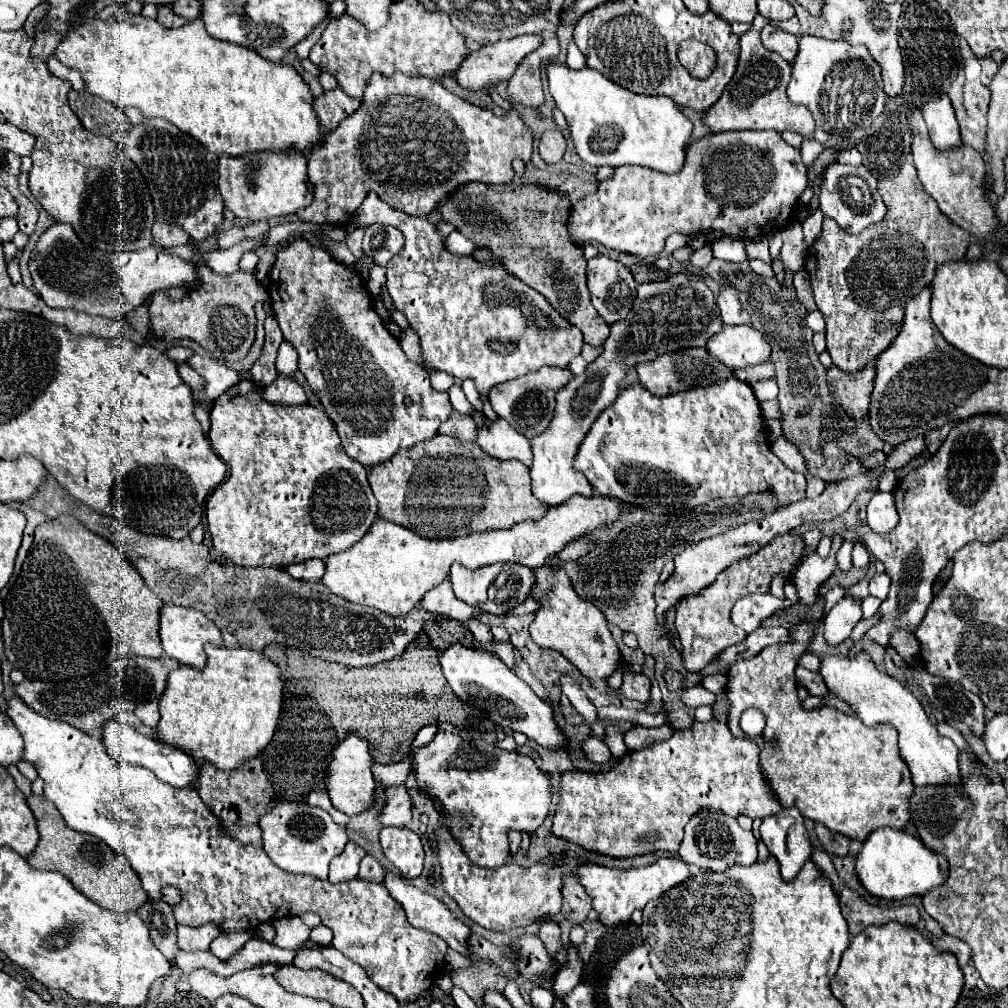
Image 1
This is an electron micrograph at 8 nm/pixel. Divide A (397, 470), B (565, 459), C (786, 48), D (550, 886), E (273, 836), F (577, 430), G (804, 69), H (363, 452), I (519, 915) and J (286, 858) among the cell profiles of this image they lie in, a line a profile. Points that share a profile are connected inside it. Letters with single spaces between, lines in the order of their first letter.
A
B F
C
D I
E J
G
H

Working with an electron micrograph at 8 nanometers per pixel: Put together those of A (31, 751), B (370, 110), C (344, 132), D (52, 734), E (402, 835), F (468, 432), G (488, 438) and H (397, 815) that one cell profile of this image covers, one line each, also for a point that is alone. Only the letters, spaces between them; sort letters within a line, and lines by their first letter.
A D
B C
E
F
G
H

